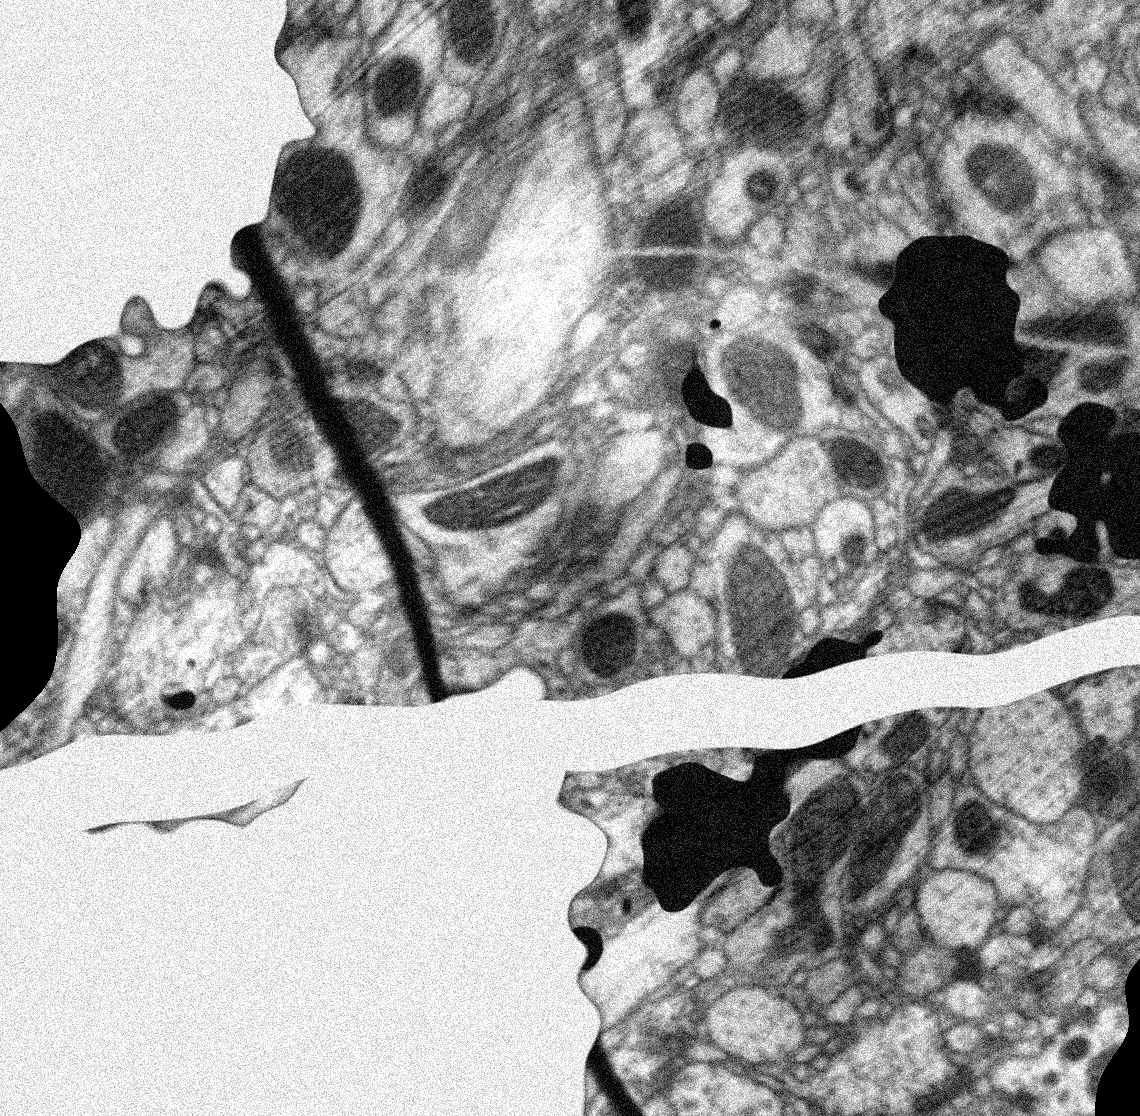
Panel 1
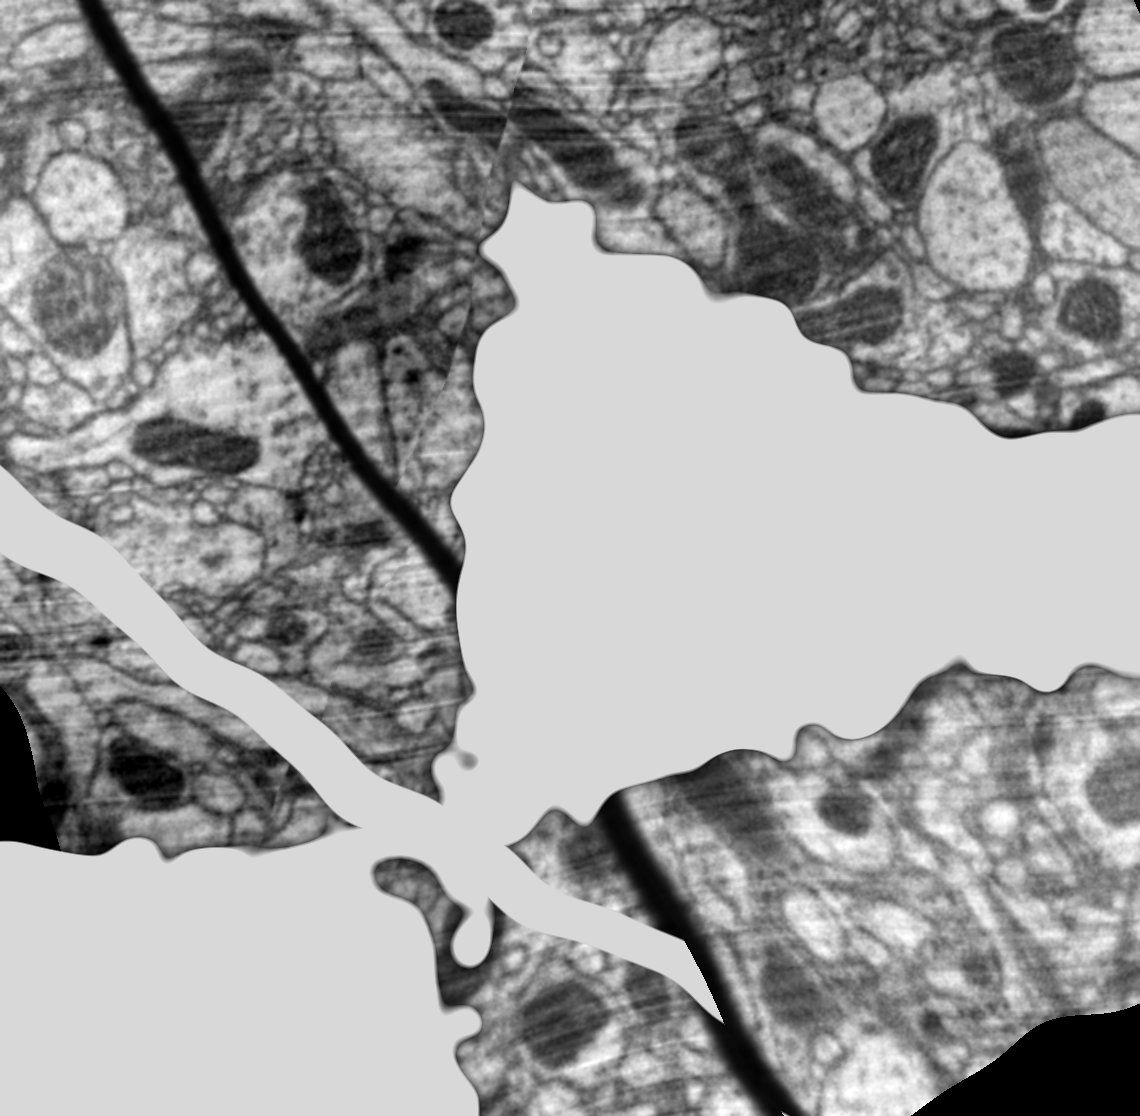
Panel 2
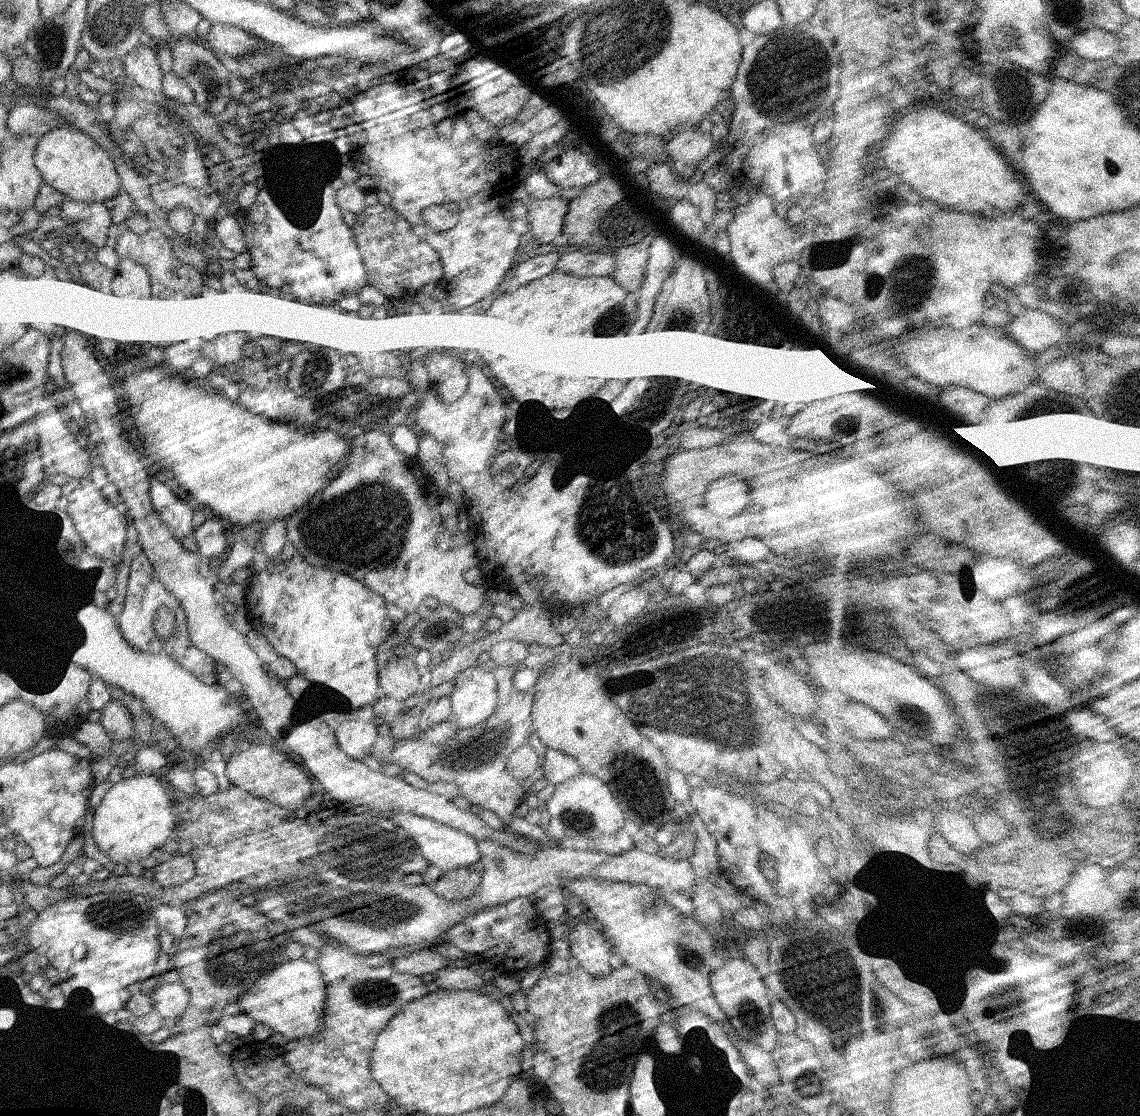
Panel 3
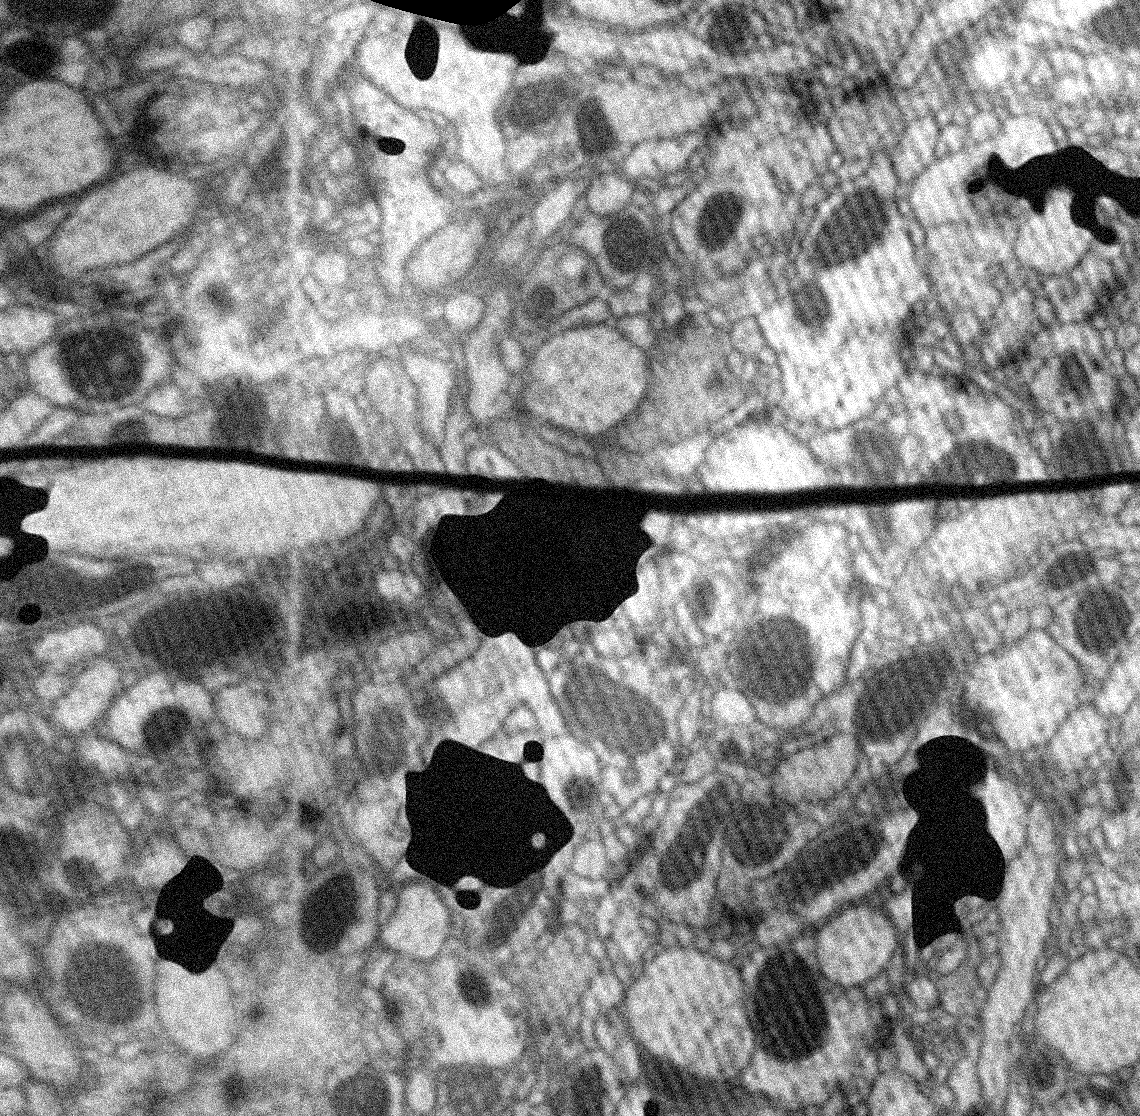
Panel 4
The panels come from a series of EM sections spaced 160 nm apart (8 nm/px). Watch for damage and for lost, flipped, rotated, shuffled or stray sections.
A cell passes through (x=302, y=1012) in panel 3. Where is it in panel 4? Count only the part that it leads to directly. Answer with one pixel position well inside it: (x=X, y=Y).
(x=854, y=948)

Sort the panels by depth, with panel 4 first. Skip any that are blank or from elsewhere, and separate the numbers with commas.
4, 2, 1, 3

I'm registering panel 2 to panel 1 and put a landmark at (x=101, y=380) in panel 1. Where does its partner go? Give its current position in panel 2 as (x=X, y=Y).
(x=109, y=825)

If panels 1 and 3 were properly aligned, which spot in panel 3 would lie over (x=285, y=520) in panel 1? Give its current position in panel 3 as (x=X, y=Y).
(x=534, y=247)

